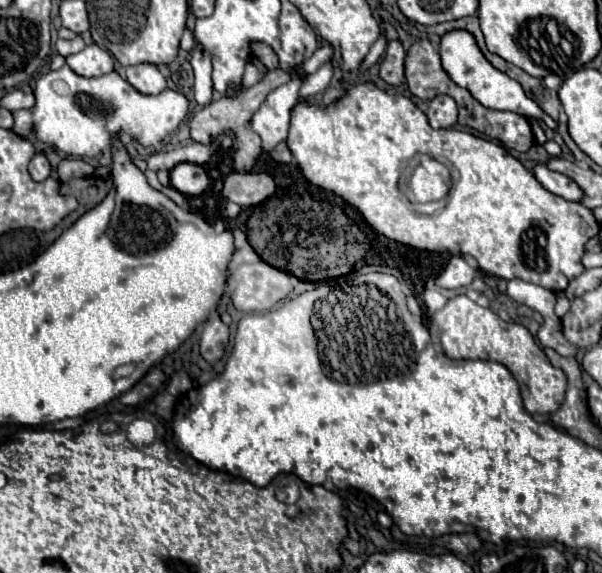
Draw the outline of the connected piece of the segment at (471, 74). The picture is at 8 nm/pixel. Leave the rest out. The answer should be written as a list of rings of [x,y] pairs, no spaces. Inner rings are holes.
[[[450,31],[442,37],[440,41],[440,57],[442,57],[442,67],[446,69],[446,73],[450,75],[450,79],[468,89],[470,95],[474,99],[478,99],[482,105],[486,105],[488,109],[498,109],[498,111],[512,111],[512,113],[520,113],[528,119],[538,119],[544,121],[550,129],[556,129],[556,121],[552,121],[542,109],[540,105],[536,105],[530,97],[526,97],[522,85],[514,79],[510,79],[506,73],[494,69],[486,57],[482,55],[482,51],[478,49],[474,37],[468,31]]]

